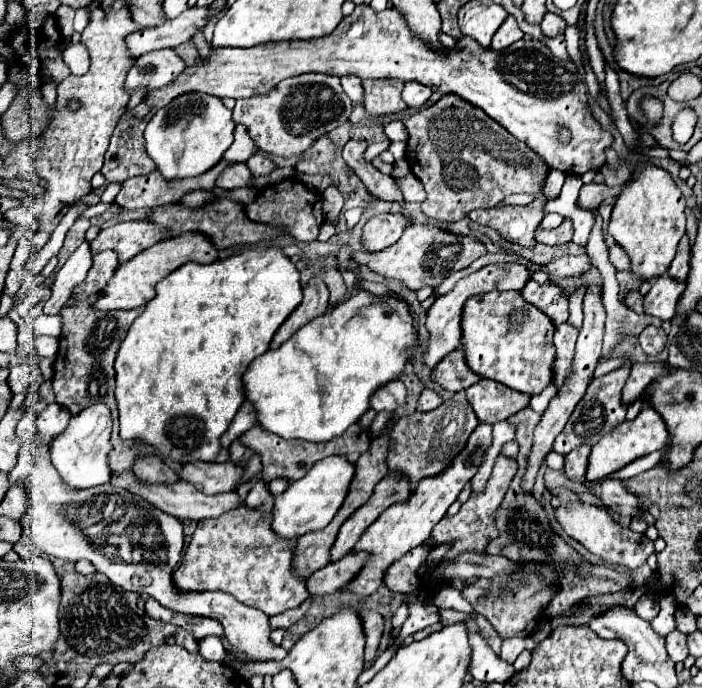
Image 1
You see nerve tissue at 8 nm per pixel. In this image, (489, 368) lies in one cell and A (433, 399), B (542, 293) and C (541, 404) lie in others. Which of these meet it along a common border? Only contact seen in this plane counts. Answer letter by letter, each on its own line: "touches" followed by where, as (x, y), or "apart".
A: apart
B: touches (538, 308)
C: touches (542, 391)

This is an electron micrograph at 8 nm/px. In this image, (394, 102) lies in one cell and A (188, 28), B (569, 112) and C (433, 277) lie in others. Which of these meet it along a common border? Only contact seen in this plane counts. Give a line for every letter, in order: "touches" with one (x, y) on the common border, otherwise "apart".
A: apart
B: touches (385, 78)
C: apart

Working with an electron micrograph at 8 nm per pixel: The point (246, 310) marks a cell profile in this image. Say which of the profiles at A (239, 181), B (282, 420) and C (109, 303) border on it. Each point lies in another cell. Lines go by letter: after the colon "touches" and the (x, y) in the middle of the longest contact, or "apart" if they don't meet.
A: apart
B: touches (245, 372)
C: touches (176, 269)

